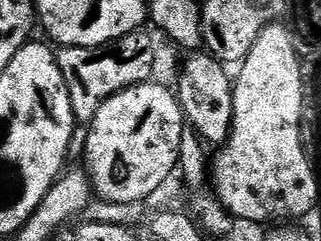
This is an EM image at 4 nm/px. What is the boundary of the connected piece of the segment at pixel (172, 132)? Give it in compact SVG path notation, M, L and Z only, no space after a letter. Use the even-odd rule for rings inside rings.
M155 80L143 81L129 89L118 91L94 115L87 126L88 142L84 148L86 172L92 182L95 196L101 201L130 204L147 202L158 187L162 186L166 177L177 172L179 144L182 143L182 131L186 124L185 113L181 109L180 98L170 88L156 85Z

